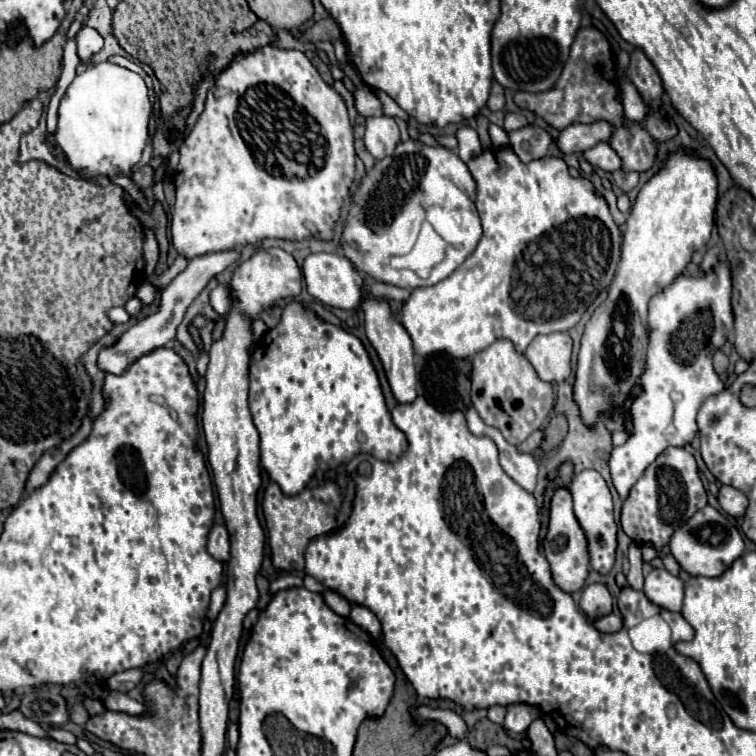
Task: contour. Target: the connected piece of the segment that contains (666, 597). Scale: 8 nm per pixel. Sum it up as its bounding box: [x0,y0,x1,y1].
[643,568,685,612]

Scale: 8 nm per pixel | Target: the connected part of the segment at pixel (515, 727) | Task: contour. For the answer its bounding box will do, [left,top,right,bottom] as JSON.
[503,704,539,734]

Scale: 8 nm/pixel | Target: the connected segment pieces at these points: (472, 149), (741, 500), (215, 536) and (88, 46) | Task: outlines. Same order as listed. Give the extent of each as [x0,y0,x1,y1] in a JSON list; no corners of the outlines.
[[457,126,481,162],[719,486,747,518],[207,524,229,562],[77,26,103,60]]

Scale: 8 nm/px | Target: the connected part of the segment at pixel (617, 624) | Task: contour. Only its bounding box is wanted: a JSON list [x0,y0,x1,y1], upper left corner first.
[591,612,621,632]

